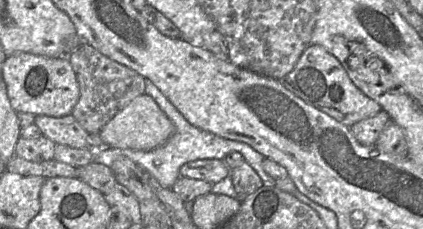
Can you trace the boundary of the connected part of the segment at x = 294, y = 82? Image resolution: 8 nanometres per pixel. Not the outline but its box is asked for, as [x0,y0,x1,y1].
[282,44,382,127]

